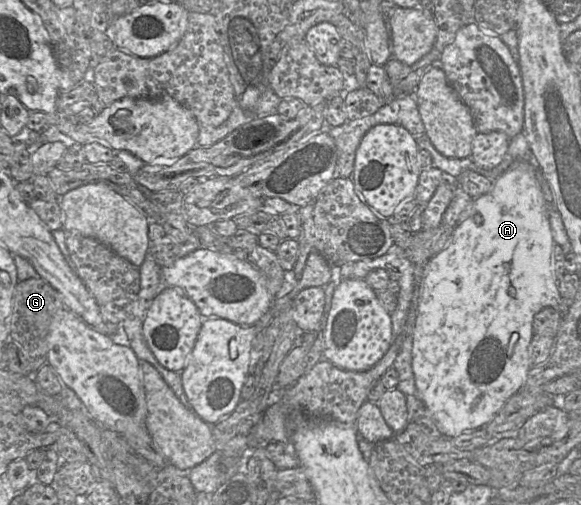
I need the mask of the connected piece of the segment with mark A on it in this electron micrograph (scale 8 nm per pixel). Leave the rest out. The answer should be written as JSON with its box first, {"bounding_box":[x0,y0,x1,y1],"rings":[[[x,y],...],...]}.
{"bounding_box":[412,161,563,439],"rings":[[[528,161],[516,162],[493,181],[489,192],[472,200],[462,214],[460,222],[454,228],[449,243],[424,265],[418,312],[412,333],[412,371],[417,395],[444,437],[451,439],[460,433],[485,427],[506,401],[522,389],[531,368],[529,347],[533,337],[532,321],[534,315],[545,307],[563,307],[563,300],[559,294],[558,284],[552,270],[551,255],[555,243],[552,237],[548,212],[549,205],[542,192],[540,173],[536,164]]]}

